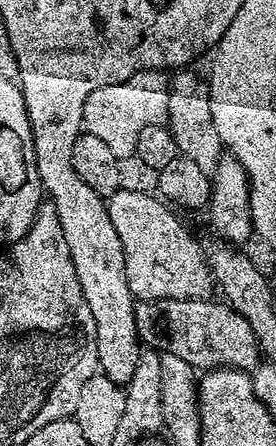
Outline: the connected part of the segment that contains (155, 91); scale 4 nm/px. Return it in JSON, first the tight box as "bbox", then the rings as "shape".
{"bbox":[84,69,170,158],"shape":[[[144,69],[142,73],[131,75],[131,79],[127,79],[123,83],[115,83],[111,87],[99,87],[99,91],[91,91],[91,95],[87,95],[87,103],[85,104],[84,132],[95,135],[95,139],[107,143],[107,147],[111,147],[111,151],[116,157],[132,158],[137,151],[139,131],[143,131],[143,127],[148,125],[165,125],[169,120],[170,82],[165,77],[164,72]]]}

